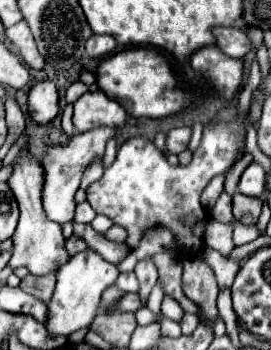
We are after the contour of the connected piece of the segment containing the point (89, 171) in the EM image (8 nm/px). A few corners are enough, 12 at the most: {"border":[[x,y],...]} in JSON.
{"border":[[94,160],[84,176],[80,188],[86,190],[90,184],[102,178],[104,168],[100,160]]}

